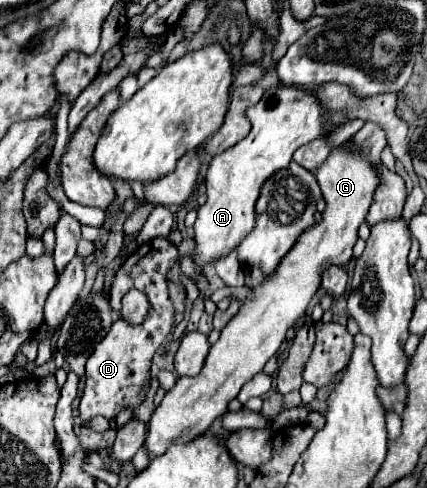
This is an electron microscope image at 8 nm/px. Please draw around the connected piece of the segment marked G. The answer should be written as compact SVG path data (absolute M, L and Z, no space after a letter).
M366 122L349 141L345 141L341 147L335 147L329 153L329 157L317 167L315 177L319 181L319 187L321 187L325 203L327 203L323 221L319 225L313 225L309 231L305 231L305 235L301 235L301 239L293 247L293 251L289 251L289 255L285 255L285 259L281 261L281 267L277 269L277 275L273 275L273 279L263 279L263 283L259 287L251 287L251 299L247 303L243 303L241 309L237 311L237 315L225 325L219 341L209 349L209 355L205 359L201 373L195 377L179 377L175 387L165 393L163 401L155 407L155 411L151 415L149 431L147 431L147 437L143 443L143 447L147 449L147 453L151 457L163 455L163 451L179 439L187 441L187 439L193 439L193 437L205 433L211 427L211 423L227 411L227 403L237 397L239 389L253 375L263 371L265 363L277 353L277 349L281 347L281 343L285 339L287 329L295 325L295 321L305 313L311 297L317 293L319 283L321 283L321 273L331 265L349 263L353 245L357 241L357 229L365 221L365 217L369 213L369 205L375 197L375 191L381 185L379 155L385 147L387 147L385 131L377 123Z

